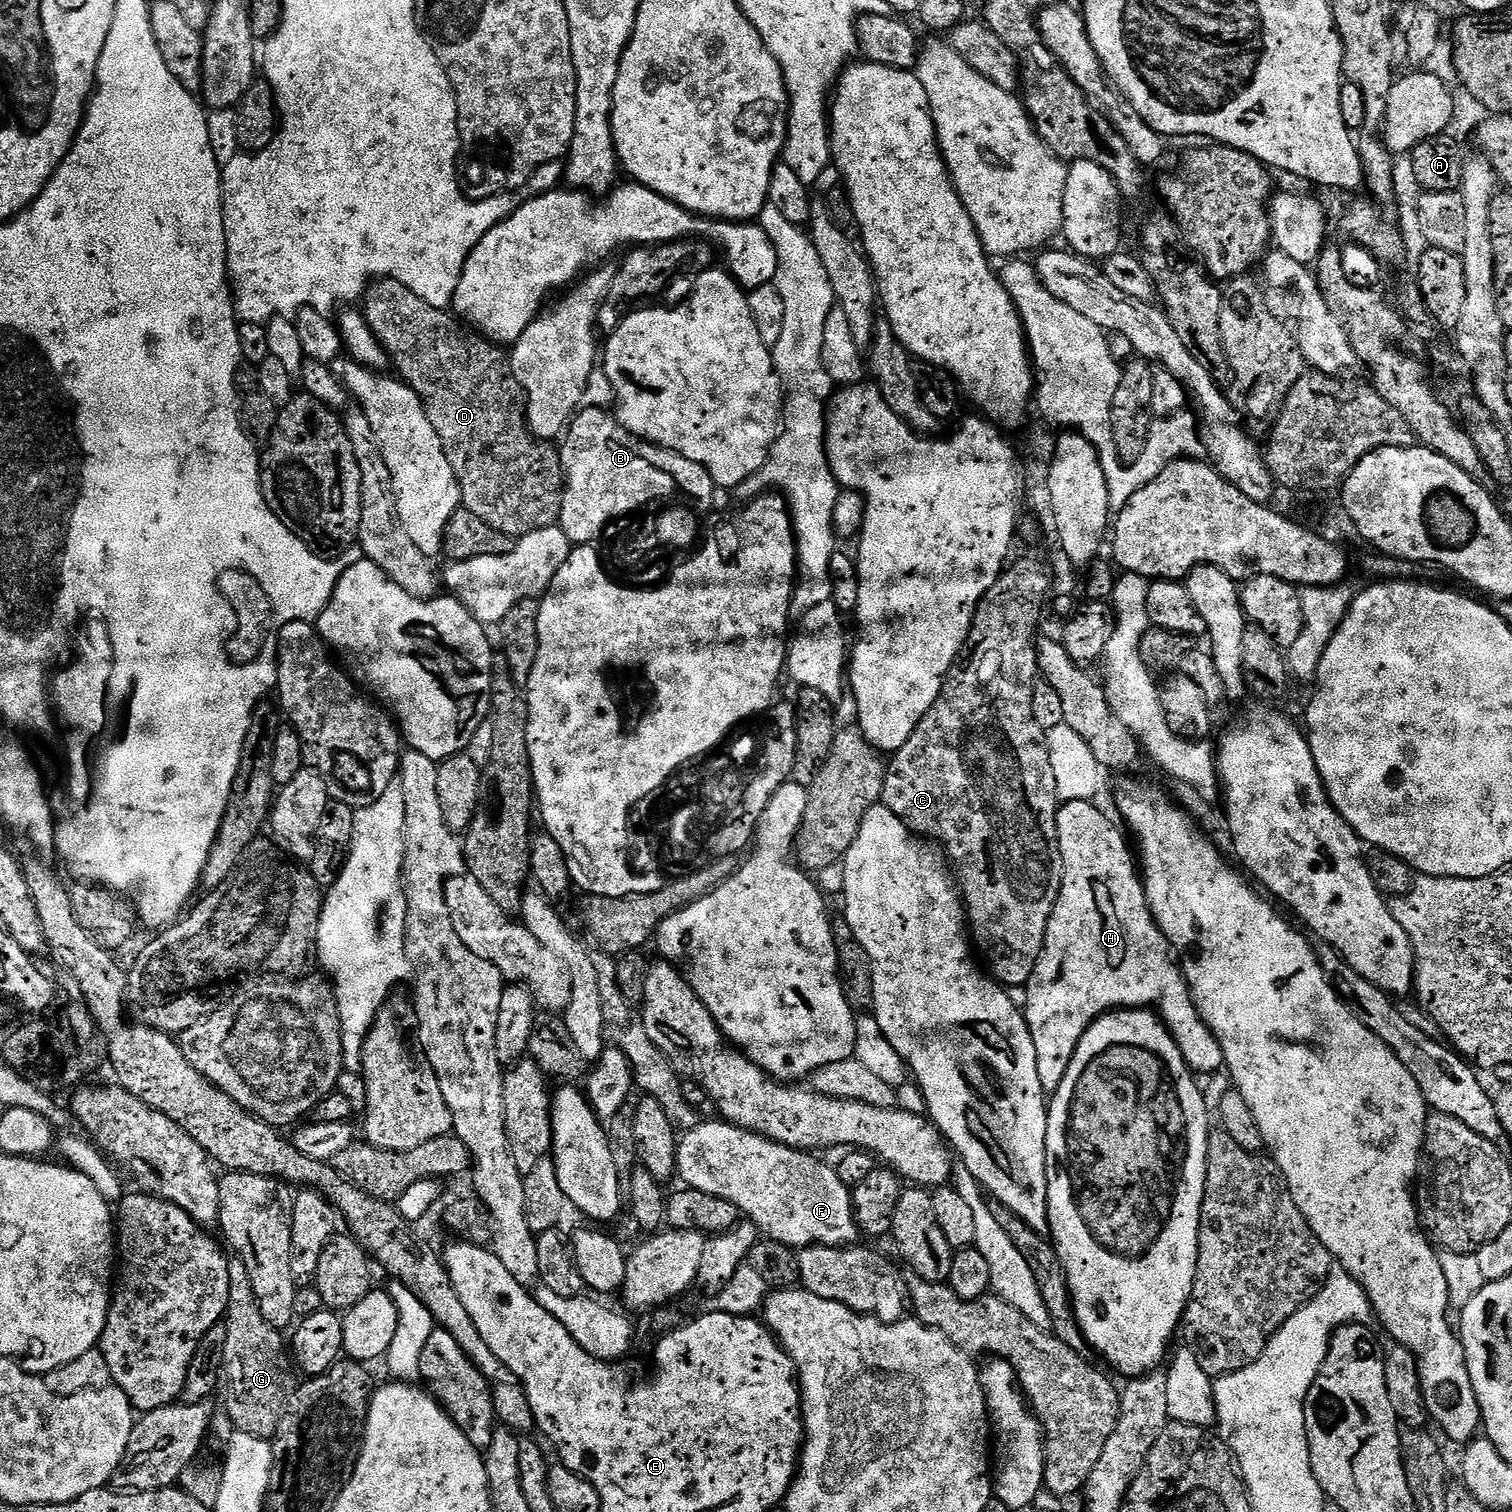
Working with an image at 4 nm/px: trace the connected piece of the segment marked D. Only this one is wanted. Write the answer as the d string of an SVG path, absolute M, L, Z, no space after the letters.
M373 280L362 297L362 313L394 366L396 364L400 370L399 379L415 390L434 430L438 430L460 483L463 507L507 536L519 538L534 534L534 530L553 527L560 519L564 501L564 467L560 461L560 448L555 443L536 439L528 429L524 388L512 372L509 353L501 345L493 344L481 333L465 326L451 311L418 298L414 290L402 286L402 282L397 280Z

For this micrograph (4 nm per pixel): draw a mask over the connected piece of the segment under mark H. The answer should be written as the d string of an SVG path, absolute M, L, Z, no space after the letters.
M1089 801L1064 802L1056 813L1064 877L1060 897L1046 930L1044 949L1026 985L1028 1005L1025 1003L1022 1008L1034 1038L1038 1076L1044 1091L1051 1094L1058 1090L1074 1058L1074 1050L1078 1050L1078 1042L1088 1027L1104 1013L1121 1008L1155 1009L1170 1030L1178 1050L1182 1050L1182 1058L1193 1073L1216 1072L1219 1068L1221 1071L1225 1067L1222 1046L1218 1046L1218 1038L1214 1038L1198 1014L1192 992L1188 988L1188 979L1174 955L1173 946L1162 935L1152 916L1144 893L1143 879L1138 875L1133 849L1132 852L1128 849L1123 834L1112 825L1111 818L1099 812L1096 806Z

